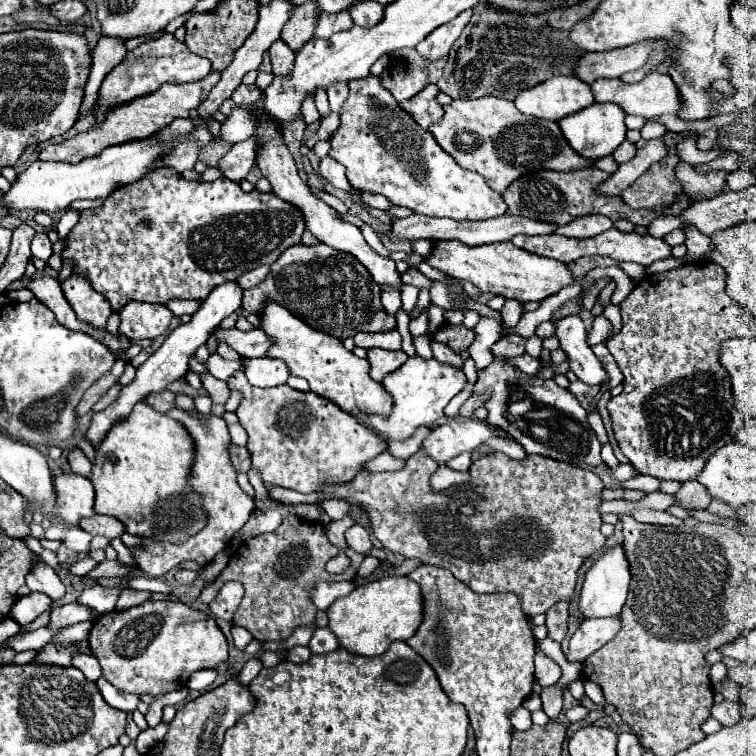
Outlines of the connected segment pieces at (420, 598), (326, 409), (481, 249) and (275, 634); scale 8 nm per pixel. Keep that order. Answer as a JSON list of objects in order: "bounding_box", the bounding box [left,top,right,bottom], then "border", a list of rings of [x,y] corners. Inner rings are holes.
[{"bounding_box":[326,576,424,656],"border":[[[386,576],[364,586],[356,586],[346,598],[338,598],[326,610],[328,626],[340,646],[358,656],[380,656],[394,640],[408,640],[424,620],[424,594],[416,582],[406,576]]]},{"bounding_box":[228,368,386,494],"border":[[[242,368],[228,380],[228,386],[242,394],[242,402],[236,410],[236,416],[248,432],[246,448],[250,450],[252,466],[260,470],[266,484],[284,486],[302,494],[318,492],[330,486],[340,486],[344,482],[350,482],[360,472],[364,462],[372,460],[374,456],[386,450],[386,444],[372,430],[362,426],[352,414],[346,414],[338,404],[320,398],[314,392],[300,392],[287,384],[263,389],[254,388],[246,380]]]},{"bounding_box":[428,240,576,302],"border":[[[438,240],[434,252],[428,258],[436,270],[448,274],[456,280],[468,280],[482,292],[500,294],[504,298],[514,298],[518,302],[542,302],[544,298],[556,294],[558,290],[570,286],[576,278],[568,264],[554,262],[542,256],[534,256],[526,250],[516,248],[512,242],[490,244],[490,246],[466,246],[454,240]]]},{"bounding_box":[200,518,364,642],"border":[[[286,518],[278,530],[270,534],[260,534],[246,542],[250,542],[250,548],[240,546],[234,552],[230,564],[222,570],[222,574],[202,590],[200,600],[208,604],[228,580],[242,582],[246,594],[242,598],[240,608],[234,612],[232,624],[244,626],[256,640],[262,642],[286,640],[294,632],[294,628],[312,624],[316,616],[316,606],[310,596],[314,586],[318,582],[354,580],[358,566],[364,560],[360,552],[346,550],[346,556],[352,560],[348,570],[342,574],[328,574],[324,566],[330,558],[338,554],[338,548],[328,542],[322,524],[300,518]]]}]

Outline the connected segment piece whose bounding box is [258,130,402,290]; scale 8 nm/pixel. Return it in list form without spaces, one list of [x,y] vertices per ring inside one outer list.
[[[262,130],[262,134],[258,134],[258,138],[260,138],[260,144],[262,144],[262,146],[260,146],[258,168],[262,170],[262,176],[272,184],[272,192],[274,192],[276,196],[280,196],[282,200],[294,204],[294,206],[302,212],[304,222],[306,222],[306,228],[308,228],[322,244],[328,244],[328,246],[332,246],[332,248],[336,248],[336,250],[348,252],[348,254],[352,254],[354,258],[358,258],[360,264],[364,264],[366,270],[372,274],[372,278],[374,278],[374,282],[376,282],[378,286],[394,286],[394,288],[400,290],[400,288],[402,288],[402,280],[400,280],[400,274],[396,272],[394,262],[392,262],[390,258],[384,258],[384,256],[380,256],[378,252],[374,252],[374,250],[366,244],[362,232],[360,232],[354,224],[344,222],[344,220],[340,218],[340,214],[338,214],[334,208],[330,208],[328,204],[324,204],[320,198],[316,198],[316,196],[310,192],[308,182],[304,182],[304,180],[298,176],[294,158],[292,158],[292,154],[288,152],[286,144],[282,142],[282,134],[280,134],[278,130]]]

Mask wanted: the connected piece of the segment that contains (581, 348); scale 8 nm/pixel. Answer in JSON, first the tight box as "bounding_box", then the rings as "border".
{"bounding_box":[556,316,608,386],"border":[[[580,316],[560,318],[556,324],[556,338],[560,340],[560,348],[568,354],[570,370],[590,386],[602,386],[608,376],[602,370],[600,360],[594,356],[586,342],[586,328]]]}

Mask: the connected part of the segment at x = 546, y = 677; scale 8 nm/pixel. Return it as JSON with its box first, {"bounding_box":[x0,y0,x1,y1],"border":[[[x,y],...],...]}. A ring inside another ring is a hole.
{"bounding_box":[536,648,562,688],"border":[[[538,648],[536,650],[536,680],[538,680],[538,684],[542,688],[552,686],[552,684],[556,684],[560,680],[560,676],[562,676],[560,666]]]}

